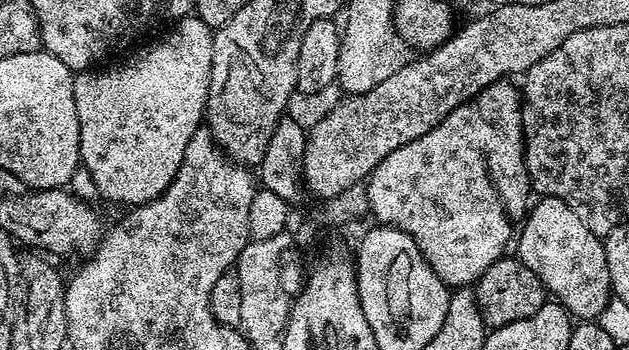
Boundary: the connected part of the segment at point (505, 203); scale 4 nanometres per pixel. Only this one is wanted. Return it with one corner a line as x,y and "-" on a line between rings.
508,79
497,80
484,88
474,100
451,110
451,114
447,114
435,130
387,154
387,158
383,158
383,162
379,162
367,178
364,190
369,212
377,219
374,221
410,236
431,270
435,270
449,289
476,285
487,266
506,255
505,247
508,244
510,247
514,239
515,225
524,221
531,204
518,85

